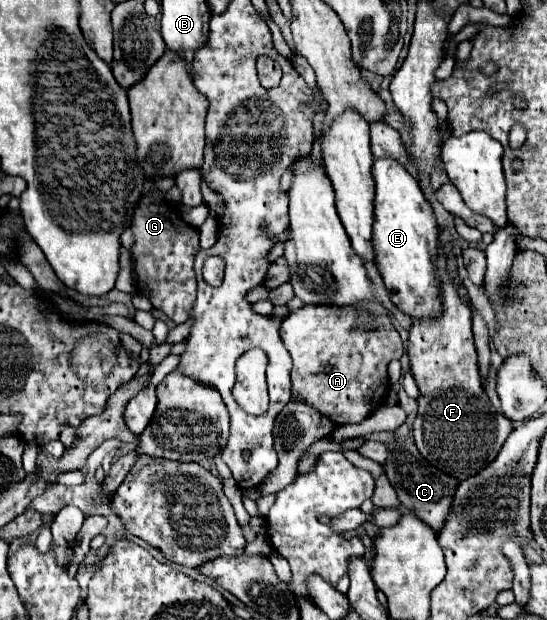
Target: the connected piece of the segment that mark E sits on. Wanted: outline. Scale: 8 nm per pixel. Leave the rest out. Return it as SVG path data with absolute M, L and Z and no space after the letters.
M374 158L374 256L390 300L408 316L438 312L438 280L434 280L434 252L438 252L438 224L432 206L422 196L418 180L394 158Z

